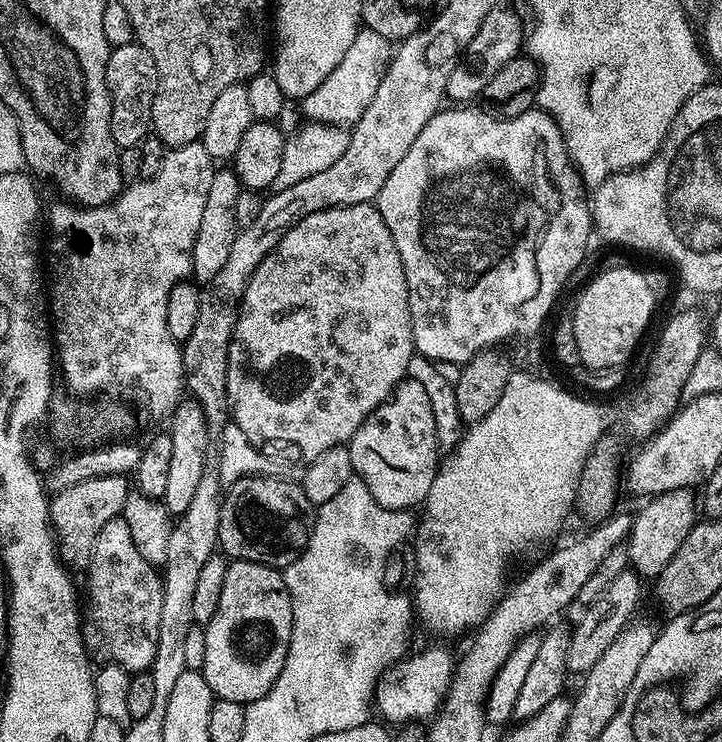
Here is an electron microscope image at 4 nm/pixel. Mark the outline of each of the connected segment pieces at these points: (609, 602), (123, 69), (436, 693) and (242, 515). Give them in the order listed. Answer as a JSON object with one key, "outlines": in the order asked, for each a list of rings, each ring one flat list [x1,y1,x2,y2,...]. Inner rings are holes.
{"outlines":[[[635,571,622,572,614,578,614,582,610,582,610,586,593,604,583,609,584,613,581,614,576,629,574,627,571,629,570,646,566,650,566,666,569,673,588,672,590,666,594,666,594,662,598,662,598,658,606,654,610,642,614,642,614,638,618,638,618,634,622,634,622,630,633,621,635,616,632,615,640,604,640,584,642,584,641,577,637,576]],[[139,42,113,47,106,62,106,86,110,94,110,134,117,149,135,148,152,132,152,107,156,93,154,58]],[[424,648,421,652,414,652,390,665,376,683,374,708,375,711,380,711,379,719,389,725,403,726,435,717,445,696,448,695,453,669,450,667,450,660,448,664,447,650]],[[279,475,247,476,227,485,220,502,218,544,223,555,232,560,249,560,277,570,289,568,302,554,312,532,314,506,306,498,303,487,291,480,281,480]]]}

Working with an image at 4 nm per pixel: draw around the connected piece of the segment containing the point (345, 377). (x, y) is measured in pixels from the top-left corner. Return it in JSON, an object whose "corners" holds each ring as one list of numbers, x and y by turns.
{"corners":[[369,202,315,212,302,218,302,222,290,229,282,238,282,242,278,242,278,246,274,246,274,250,270,250,270,254,262,258,258,270,254,270,246,286,244,303,240,305,240,316,236,319,236,329,228,347,226,390,231,419,248,435,249,440,281,440,284,444,293,444,304,458,313,460,318,458,318,454,334,446,347,445,358,426,362,426,364,419,377,406,386,403,397,384,407,377,407,366,413,355,412,319,406,274,402,258,398,254,398,246,394,246,394,234,390,234,390,226,386,226,380,209,375,203]]}

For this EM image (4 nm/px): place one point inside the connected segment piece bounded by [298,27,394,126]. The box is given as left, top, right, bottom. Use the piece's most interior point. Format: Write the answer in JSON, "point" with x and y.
{"point":[340,100]}

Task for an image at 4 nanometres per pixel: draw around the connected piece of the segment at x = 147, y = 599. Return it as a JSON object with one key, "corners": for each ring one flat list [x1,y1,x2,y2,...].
{"corners":[[122,518,106,522,102,530,98,530,98,538,94,538,92,561,87,566,88,605,82,608,82,631,84,633,84,649,89,657,100,659,100,662,122,666,130,674,151,669,154,654,158,650,158,625,162,619,162,590,164,581,161,573,146,558,142,558,138,546,134,546,134,538,130,538,130,526]]}

